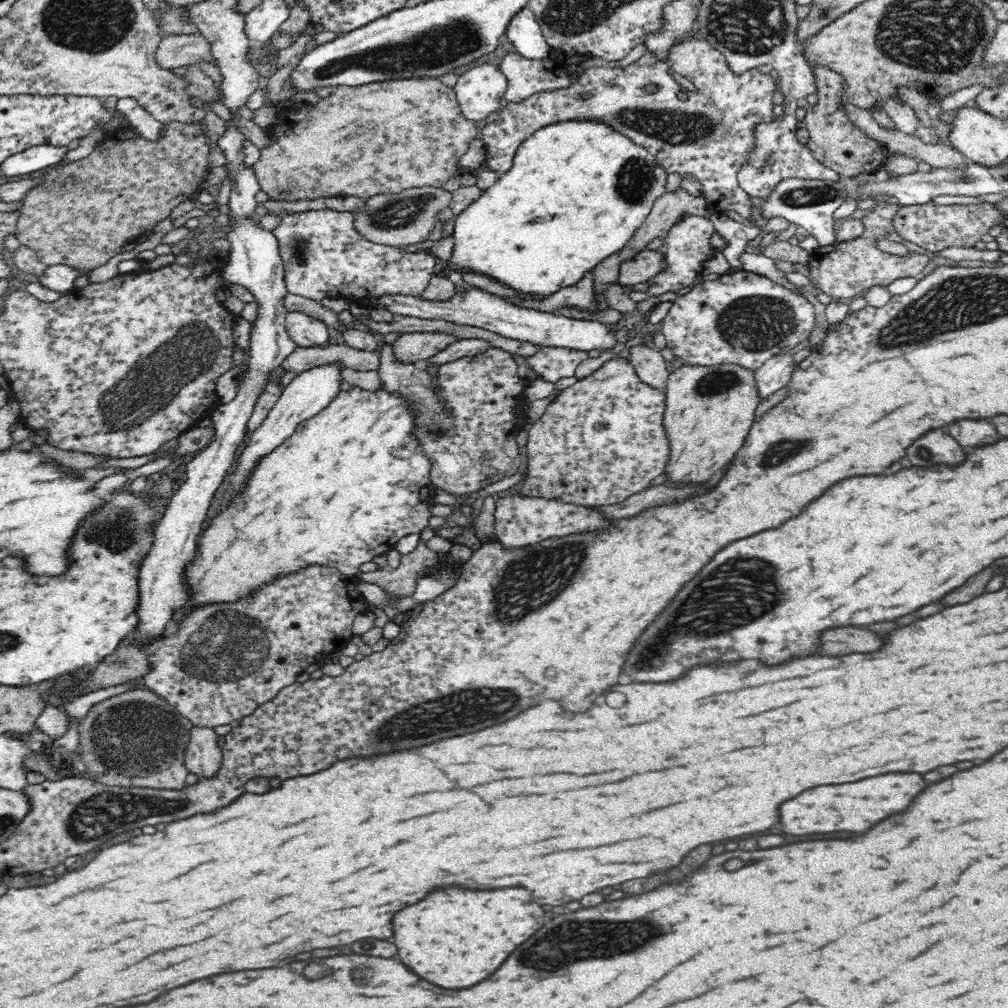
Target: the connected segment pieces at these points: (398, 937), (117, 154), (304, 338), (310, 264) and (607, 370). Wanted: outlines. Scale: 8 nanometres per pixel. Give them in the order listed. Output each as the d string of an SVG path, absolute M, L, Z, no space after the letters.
M442 886L428 892L420 902L410 904L394 914L392 938L398 948L398 958L412 972L442 988L466 988L490 976L520 942L528 940L528 936L540 928L542 920L542 908L526 888L508 886L494 890L470 890L460 886Z
M200 121L162 123L158 139L148 140L132 127L107 129L105 137L92 152L76 161L50 166L39 178L37 185L29 188L21 198L15 236L22 245L31 248L37 261L52 267L68 264L83 271L92 271L109 258L120 253L125 244L136 237L147 236L158 222L168 218L171 210L190 200L209 171L210 145Z
M287 312L285 327L289 338L300 347L316 347L328 341L328 325L303 312Z
M307 210L284 214L278 226L271 230L278 243L282 261L282 274L288 293L296 294L320 303L324 298L340 298L349 304L366 303L375 308L375 301L388 296L407 295L418 297L436 275L436 260L428 251L409 252L404 247L393 247L370 241L356 229L356 213L337 210Z
M616 354L592 374L561 389L544 414L531 424L526 444L526 469L519 495L597 507L616 504L640 492L665 472L672 454L670 439L664 427L665 410L665 389L643 383L629 357Z

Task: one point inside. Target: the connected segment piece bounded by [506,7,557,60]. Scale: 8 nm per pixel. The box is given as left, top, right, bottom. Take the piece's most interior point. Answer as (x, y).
(524, 32)

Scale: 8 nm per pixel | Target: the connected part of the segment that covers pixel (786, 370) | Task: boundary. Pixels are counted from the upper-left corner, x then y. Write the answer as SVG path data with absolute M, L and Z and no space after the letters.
M791 352L771 356L755 369L756 385L761 400L789 383L797 363L792 356Z

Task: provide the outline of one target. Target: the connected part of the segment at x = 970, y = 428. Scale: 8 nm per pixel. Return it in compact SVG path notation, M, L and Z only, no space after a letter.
M961 418L956 422L948 423L946 430L962 446L974 446L980 442L994 442L998 436L994 423L986 422L986 420L970 420L970 418Z

